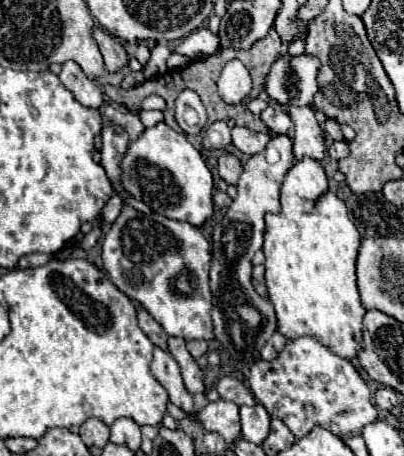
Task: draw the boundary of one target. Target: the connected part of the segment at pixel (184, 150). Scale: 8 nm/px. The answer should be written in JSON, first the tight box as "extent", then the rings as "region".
{"extent":[120,122,214,226],"region":[[[164,122],[146,128],[134,142],[130,142],[120,168],[124,190],[148,204],[154,212],[172,220],[190,222],[192,226],[200,226],[212,216],[214,182],[202,154],[186,140],[186,136]]]}

